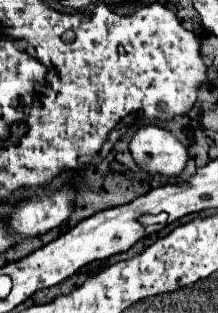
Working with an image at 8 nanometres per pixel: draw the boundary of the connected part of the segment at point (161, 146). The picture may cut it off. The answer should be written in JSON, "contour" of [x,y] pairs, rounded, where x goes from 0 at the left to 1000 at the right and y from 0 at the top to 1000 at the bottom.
{"contour":[[[697,393],[606,431],[596,489],[642,534],[771,565],[817,559],[862,514],[853,470],[780,419]]]}

